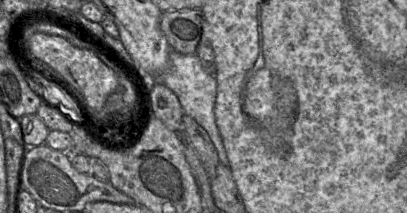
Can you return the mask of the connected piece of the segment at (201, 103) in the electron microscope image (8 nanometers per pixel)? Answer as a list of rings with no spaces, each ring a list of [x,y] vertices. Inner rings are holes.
[[[172,51],[169,56],[167,69],[151,83],[162,83],[177,96],[183,111],[193,118],[208,133],[213,142],[221,164],[229,167],[229,159],[215,121],[215,100],[217,95],[216,78],[207,73],[196,54],[185,55]]]

